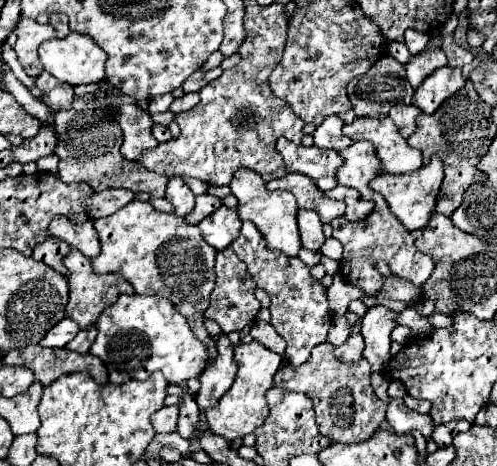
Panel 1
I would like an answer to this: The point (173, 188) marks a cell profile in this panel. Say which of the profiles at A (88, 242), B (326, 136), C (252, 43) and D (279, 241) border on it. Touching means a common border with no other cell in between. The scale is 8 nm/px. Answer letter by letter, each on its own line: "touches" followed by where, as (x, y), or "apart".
A: apart
B: apart
C: touches (175, 175)
D: apart

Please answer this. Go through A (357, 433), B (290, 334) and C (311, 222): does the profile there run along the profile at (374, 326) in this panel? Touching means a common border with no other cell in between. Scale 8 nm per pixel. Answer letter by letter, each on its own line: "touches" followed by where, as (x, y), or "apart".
A: touches (368, 363)
B: apart
C: apart

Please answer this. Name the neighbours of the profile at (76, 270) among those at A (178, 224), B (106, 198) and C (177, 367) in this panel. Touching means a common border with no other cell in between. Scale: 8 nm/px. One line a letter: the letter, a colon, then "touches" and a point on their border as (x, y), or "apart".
A: touches (114, 273)
B: apart
C: touches (109, 304)

